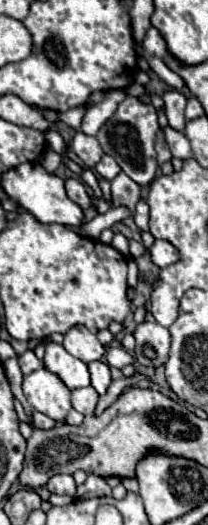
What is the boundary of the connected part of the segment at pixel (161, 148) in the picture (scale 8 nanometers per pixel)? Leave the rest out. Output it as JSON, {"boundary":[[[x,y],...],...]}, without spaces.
{"boundary":[[[158,131],[158,141],[156,141],[156,153],[158,153],[158,165],[164,165],[166,161],[172,159],[170,151],[168,151],[168,145],[164,143],[164,133]]]}

